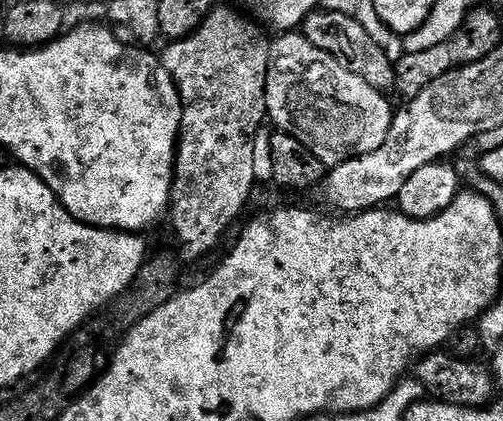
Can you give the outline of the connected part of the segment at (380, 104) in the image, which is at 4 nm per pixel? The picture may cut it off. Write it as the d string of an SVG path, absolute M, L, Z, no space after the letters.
M281 33L276 39L270 46L266 104L268 118L277 131L306 144L328 168L366 156L386 144L394 106L384 99L385 91L375 90L362 76L354 76L354 72L342 68L332 54L314 48L303 33Z

